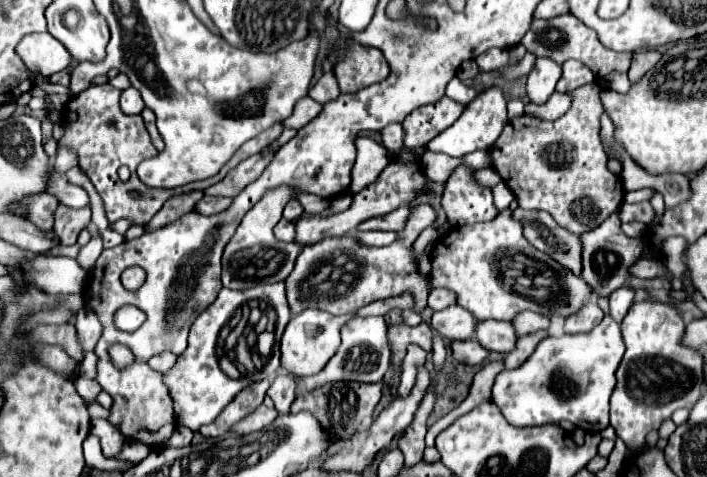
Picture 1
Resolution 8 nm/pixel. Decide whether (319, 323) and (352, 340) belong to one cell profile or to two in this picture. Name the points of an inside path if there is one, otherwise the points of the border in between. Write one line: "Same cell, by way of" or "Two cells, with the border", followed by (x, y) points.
Two cells, with the border (295, 378), (314, 376), (323, 371), (328, 361), (331, 360), (340, 348), (342, 342), (340, 331), (344, 325)

